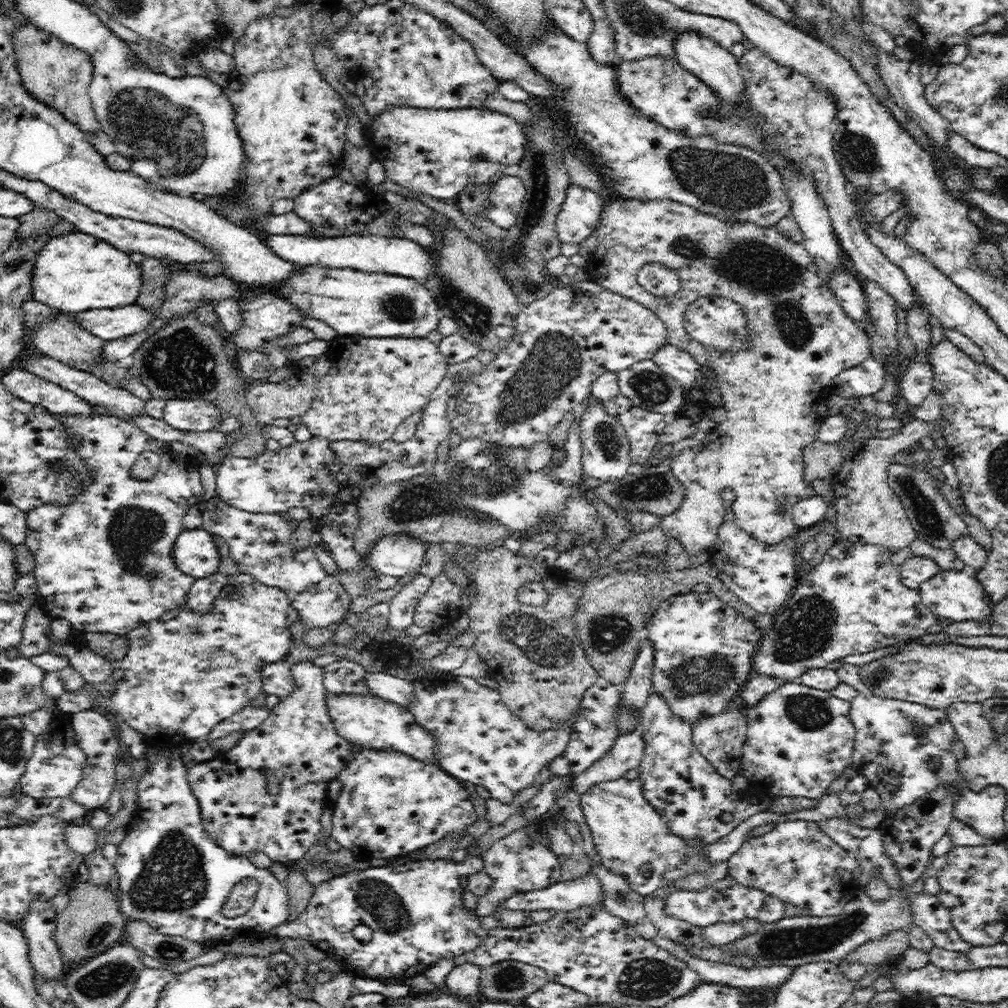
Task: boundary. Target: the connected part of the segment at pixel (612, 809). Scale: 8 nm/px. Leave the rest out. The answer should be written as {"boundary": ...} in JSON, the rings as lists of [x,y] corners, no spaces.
{"boundary":[[[640,777],[604,779],[584,789],[580,806],[593,836],[600,861],[613,874],[622,876],[628,887],[643,898],[655,892],[664,874],[672,875],[686,856],[681,837],[672,833],[667,821],[644,796]]]}

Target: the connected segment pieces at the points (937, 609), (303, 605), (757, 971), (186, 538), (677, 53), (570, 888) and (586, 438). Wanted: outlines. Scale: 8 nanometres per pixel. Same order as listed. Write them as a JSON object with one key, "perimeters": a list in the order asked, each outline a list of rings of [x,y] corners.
{"perimeters":[[[[968,565],[958,571],[940,569],[930,578],[924,579],[917,590],[926,606],[930,607],[934,613],[952,621],[983,619],[989,615],[992,608],[992,605],[985,598],[983,588],[976,580],[975,570]]],[[[334,574],[293,596],[291,609],[296,611],[307,630],[312,630],[340,623],[350,611],[350,602],[352,597]]],[[[668,937],[654,938],[654,942],[664,948],[676,953],[678,958],[684,959],[692,969],[696,969],[700,975],[701,982],[718,982],[721,985],[730,985],[736,988],[749,990],[772,990],[781,988],[784,982],[792,978],[795,968],[788,965],[780,966],[757,966],[742,967],[732,964],[716,964],[707,960],[700,960],[686,954],[678,943]]],[[[204,528],[183,530],[173,542],[171,557],[175,568],[194,579],[212,574],[220,562],[211,533]]],[[[696,30],[676,32],[672,49],[672,57],[680,66],[692,71],[692,74],[702,79],[704,83],[708,83],[708,86],[714,87],[720,97],[739,101],[743,91],[744,79],[743,75],[740,74],[737,58],[728,49],[723,48],[715,40]]],[[[594,877],[558,882],[548,888],[510,896],[504,903],[508,910],[554,909],[572,911],[590,903],[602,903],[602,885]]],[[[598,400],[591,401],[591,408],[585,415],[582,432],[582,466],[584,474],[600,480],[602,484],[606,482],[618,482],[628,473],[630,466],[630,447],[626,441],[625,430],[613,417],[604,415],[602,407],[598,405]]]]}

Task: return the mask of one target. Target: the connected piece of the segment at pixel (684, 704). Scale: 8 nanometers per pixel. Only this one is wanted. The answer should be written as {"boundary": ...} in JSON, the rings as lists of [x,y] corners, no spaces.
{"boundary":[[[713,589],[701,596],[694,591],[669,596],[645,622],[644,637],[653,648],[653,690],[664,695],[674,713],[684,715],[691,722],[700,715],[723,711],[731,698],[739,694],[748,676],[753,675],[752,657],[764,633],[742,613],[718,599]]]}

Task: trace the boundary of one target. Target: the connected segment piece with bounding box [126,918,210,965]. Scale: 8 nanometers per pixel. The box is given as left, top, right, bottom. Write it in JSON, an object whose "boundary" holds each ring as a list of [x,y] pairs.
{"boundary":[[[126,919],[128,944],[142,950],[146,956],[156,958],[162,964],[176,965],[208,952],[208,944],[188,941],[186,938],[164,935],[144,920]]]}

